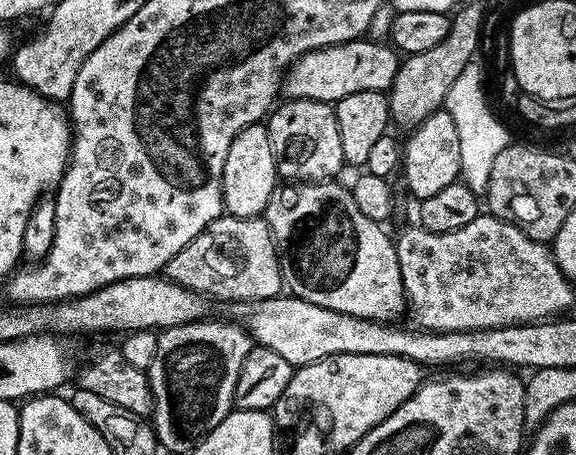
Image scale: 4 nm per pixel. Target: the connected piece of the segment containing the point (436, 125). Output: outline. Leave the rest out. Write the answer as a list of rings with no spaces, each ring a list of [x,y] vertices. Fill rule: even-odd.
[[[446,111],[429,115],[406,137],[407,145],[405,141],[401,149],[401,174],[407,180],[407,189],[415,199],[437,195],[437,191],[460,180],[461,139],[457,139],[457,123],[453,123],[453,115]]]

